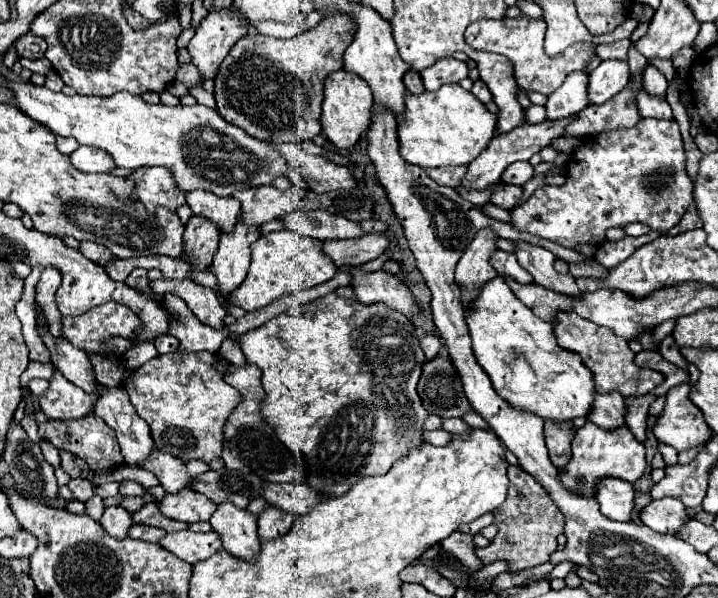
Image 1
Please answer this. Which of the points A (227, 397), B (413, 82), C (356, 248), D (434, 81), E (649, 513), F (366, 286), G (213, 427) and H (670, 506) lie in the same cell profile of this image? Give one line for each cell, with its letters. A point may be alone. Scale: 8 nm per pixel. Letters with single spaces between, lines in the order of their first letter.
A G
B
C
D
E H
F

